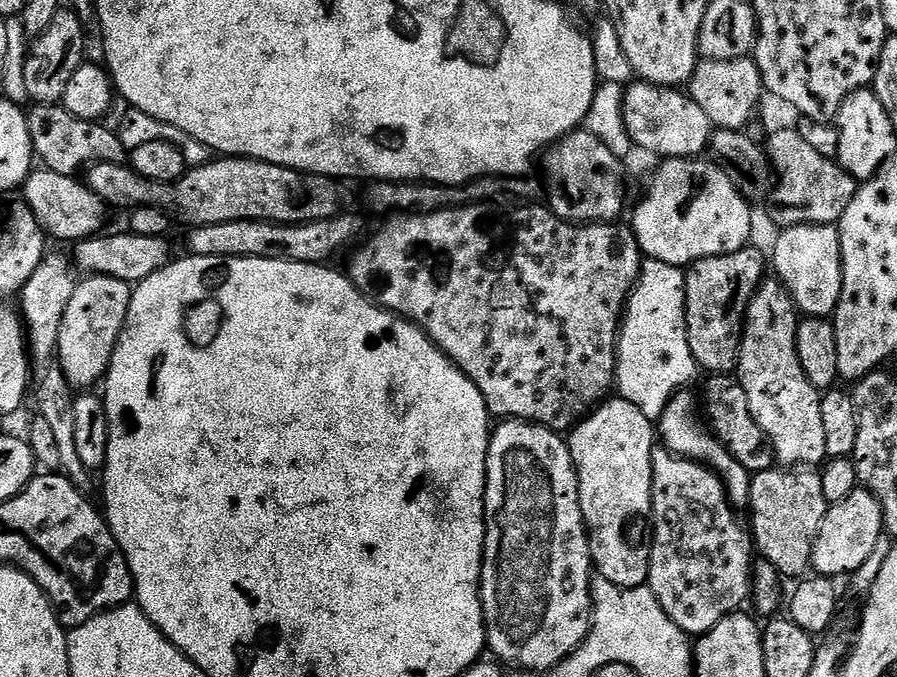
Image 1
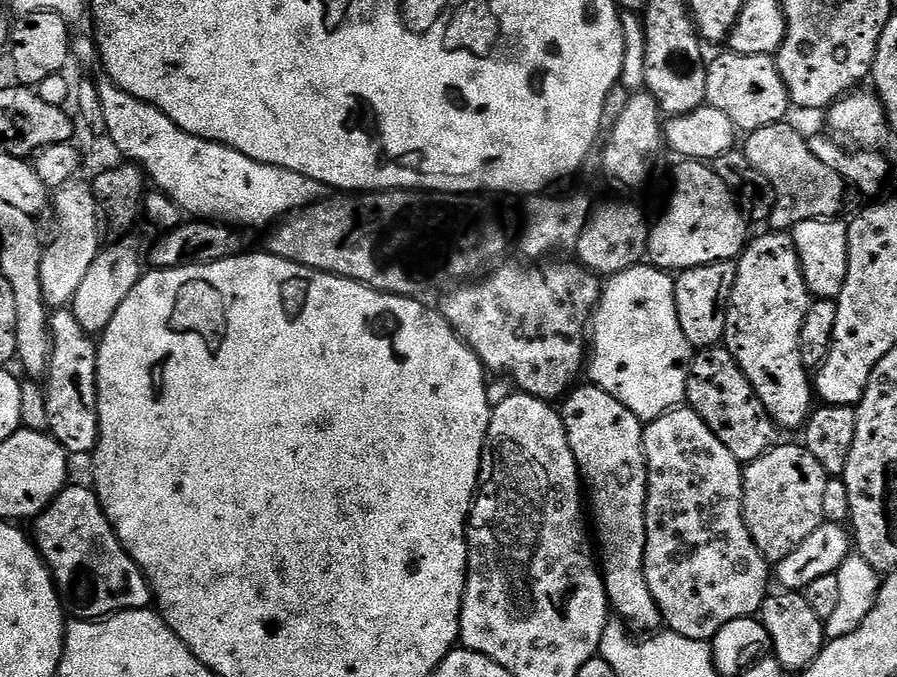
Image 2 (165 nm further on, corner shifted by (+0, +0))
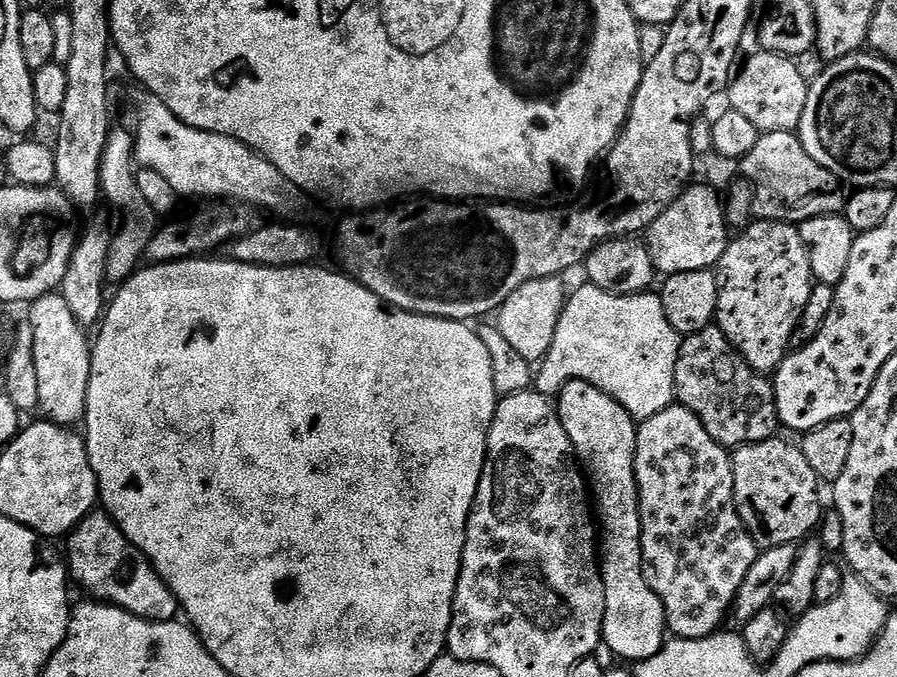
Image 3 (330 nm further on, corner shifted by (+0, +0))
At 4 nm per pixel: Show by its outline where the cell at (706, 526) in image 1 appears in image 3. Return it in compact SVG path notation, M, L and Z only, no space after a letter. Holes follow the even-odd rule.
M673 406L654 414L654 418L639 421L636 430L636 485L640 495L640 521L642 522L642 570L646 582L650 582L650 590L662 598L662 606L668 623L667 631L678 640L701 640L721 631L724 619L729 619L733 611L736 595L742 586L742 581L754 566L758 555L758 549L754 538L746 530L742 518L736 509L734 498L734 474L732 473L732 457L729 449L723 448L710 434L706 434L706 426L698 422L698 418L690 410Z

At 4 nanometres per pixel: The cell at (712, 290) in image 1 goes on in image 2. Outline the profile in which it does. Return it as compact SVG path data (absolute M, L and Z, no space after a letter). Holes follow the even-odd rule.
M731 260L703 264L697 268L685 268L675 277L676 309L682 334L691 342L693 349L715 348L724 339L726 314L730 294L736 281L736 266Z

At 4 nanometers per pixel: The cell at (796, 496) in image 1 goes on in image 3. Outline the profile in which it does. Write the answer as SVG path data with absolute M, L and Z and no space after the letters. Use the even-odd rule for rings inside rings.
M780 439L743 444L731 453L736 509L760 550L799 545L819 529L822 519L821 481L816 478L801 449Z

